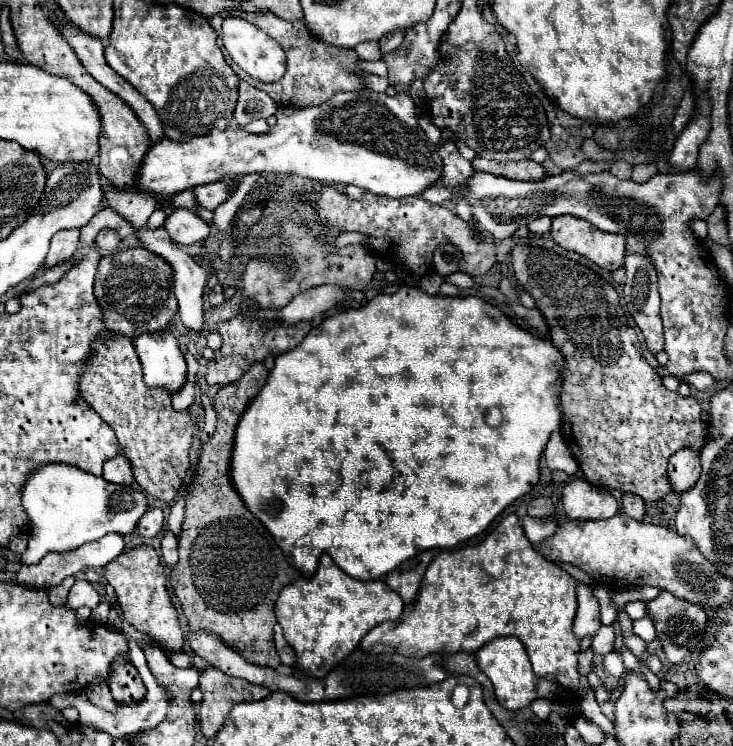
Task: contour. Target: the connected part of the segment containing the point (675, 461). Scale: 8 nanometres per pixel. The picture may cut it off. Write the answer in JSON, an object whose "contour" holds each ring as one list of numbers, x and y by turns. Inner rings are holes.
{"contour":[[683,448,671,456,669,462,669,478,673,484,673,490,683,492,693,486,693,482,701,474,701,460,699,452,693,448]]}

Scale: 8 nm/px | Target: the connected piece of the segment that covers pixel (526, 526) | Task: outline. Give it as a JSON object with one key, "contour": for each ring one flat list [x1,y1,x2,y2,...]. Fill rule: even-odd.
{"contour":[[525,516,521,520,521,524,523,524,523,530,525,530,525,534,527,534,531,544,541,542,543,538,547,538,557,528,557,522,553,518,531,518,531,516]]}

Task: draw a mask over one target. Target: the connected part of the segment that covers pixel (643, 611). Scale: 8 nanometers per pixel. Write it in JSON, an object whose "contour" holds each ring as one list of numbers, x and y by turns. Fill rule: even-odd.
{"contour":[[643,600,629,602,629,604,625,606,625,610,627,610,627,614,629,614,633,620,639,620,639,618,647,616,647,602,643,602]]}

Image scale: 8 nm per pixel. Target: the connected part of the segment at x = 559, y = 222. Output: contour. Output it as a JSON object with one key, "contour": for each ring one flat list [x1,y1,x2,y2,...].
{"contour":[[575,216,553,218,551,238,565,250,577,252,601,268,615,272,625,260,625,236,597,230,591,222]]}

